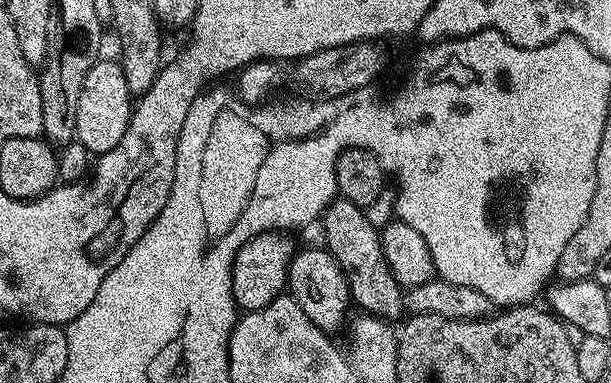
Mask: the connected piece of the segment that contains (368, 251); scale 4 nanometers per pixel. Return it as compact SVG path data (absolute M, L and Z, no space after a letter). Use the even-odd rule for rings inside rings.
M336 198L329 204L323 216L325 223L325 243L333 260L345 275L349 286L349 298L367 315L376 315L386 321L400 320L401 311L406 310L405 291L397 282L387 265L387 257L383 257L381 233L371 221L367 221L364 210L351 201Z

